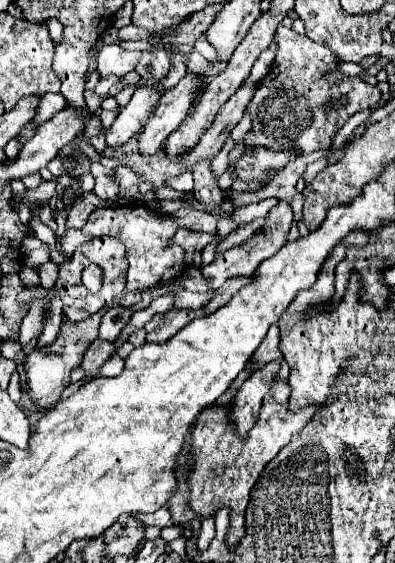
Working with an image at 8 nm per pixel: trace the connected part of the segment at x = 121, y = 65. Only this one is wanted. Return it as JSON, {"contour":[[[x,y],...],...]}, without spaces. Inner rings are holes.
{"contour":[[[104,44],[98,52],[98,72],[100,76],[124,76],[136,68],[140,52],[124,50],[118,44]]]}

